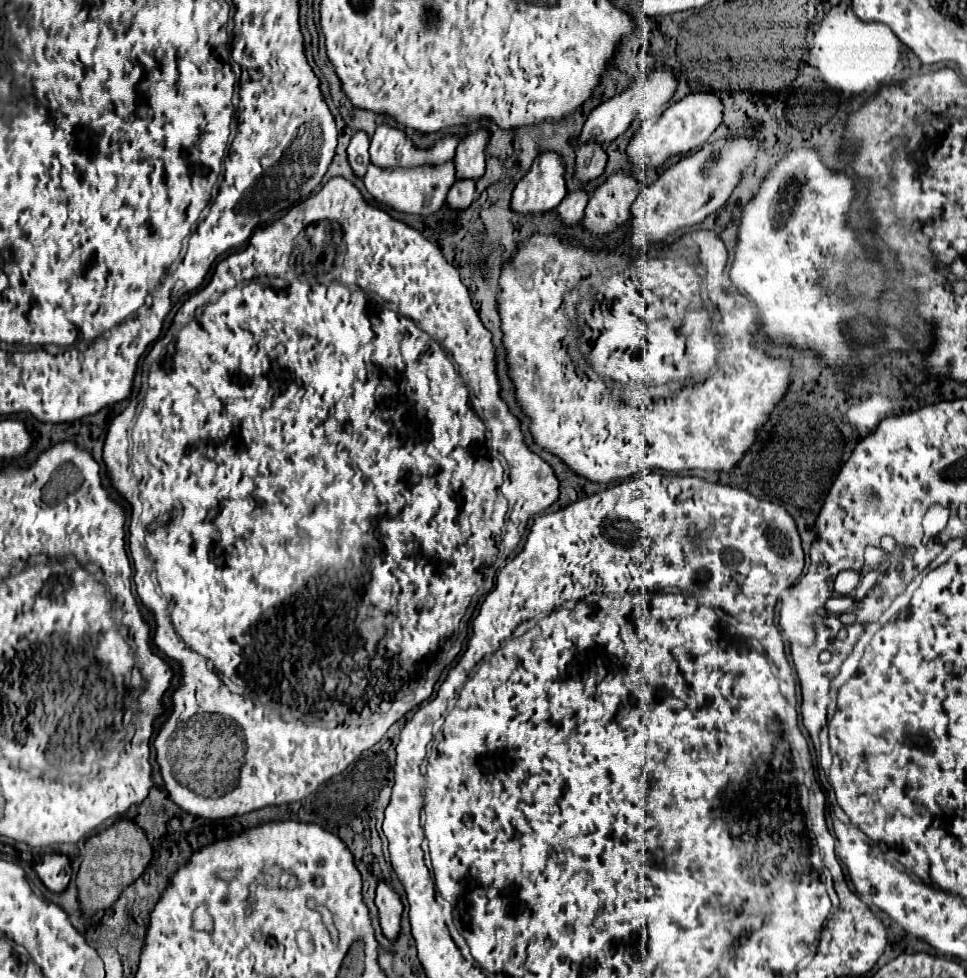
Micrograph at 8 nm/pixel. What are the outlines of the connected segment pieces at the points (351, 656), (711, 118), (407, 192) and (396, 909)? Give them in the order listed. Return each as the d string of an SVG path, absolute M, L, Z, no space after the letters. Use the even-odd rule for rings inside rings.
M333 176L333 178L331 178L331 180L329 180L329 182L327 182L327 184L325 184L325 186L323 186L323 188L321 188L321 190L319 190L319 192L315 192L315 194L311 194L311 196L309 196L309 198L305 198L305 200L303 200L303 202L299 202L299 204L295 204L295 206L293 206L293 208L291 208L291 210L289 210L289 212L287 212L287 214L285 214L285 216L281 216L281 218L279 218L279 220L275 220L275 222L271 222L271 224L265 224L265 226L261 226L261 228L257 228L257 230L255 230L255 234L253 234L253 236L251 236L251 240L249 240L249 244L247 244L247 248L245 248L245 250L241 250L241 252L237 252L237 253L235 253L235 254L232 254L232 255L230 255L230 256L228 256L228 257L227 257L227 258L225 258L225 260L221 260L221 262L219 262L219 264L217 264L217 268L215 268L215 274L213 274L213 278L211 278L211 282L209 282L209 284L207 284L207 286L205 286L205 288L201 288L201 289L200 289L200 290L199 290L199 291L197 291L197 292L195 292L195 293L194 293L194 294L192 294L192 295L191 295L191 296L190 296L190 297L189 297L189 298L188 298L188 299L187 299L187 300L186 300L186 301L185 301L185 302L184 302L184 303L183 303L183 305L182 305L182 306L181 306L181 308L180 308L180 309L179 309L179 310L178 310L178 312L177 312L177 314L176 314L176 316L175 316L175 318L174 318L174 321L175 321L175 322L173 322L173 326L171 326L171 328L169 328L169 332L167 332L167 334L165 334L165 336L163 336L163 338L159 338L159 340L157 340L157 342L155 342L155 344L153 344L153 350L151 350L151 352L149 352L149 356L147 356L147 360L145 360L145 364L147 364L147 392L145 392L145 396L143 396L143 398L142 398L142 395L141 395L141 394L140 394L140 393L139 393L139 394L138 394L138 395L137 395L137 396L136 396L136 398L133 398L133 399L131 399L131 400L130 400L130 401L129 401L129 403L128 403L128 405L127 405L127 407L126 407L126 408L125 408L125 410L123 410L123 414L119 414L119 416L117 416L117 418L115 418L115 420L113 420L113 422L111 422L111 426L109 426L109 432L107 432L107 438L105 438L105 446L103 446L103 462L105 462L105 474L107 474L107 476L109 476L109 478L111 478L111 486L113 486L113 488L115 488L115 490L117 490L117 492L119 492L119 494L121 494L121 496L123 496L123 498L125 498L125 500L127 500L127 502L129 502L129 504L130 504L130 506L131 506L131 524L129 524L129 534L131 534L131 536L129 536L129 550L131 550L131 558L132 558L132 560L133 560L133 564L135 564L135 586L137 586L137 595L138 595L138 597L139 597L139 599L140 599L140 600L141 600L141 602L142 602L142 603L143 603L143 604L144 604L144 605L145 605L145 606L146 606L146 607L148 607L148 608L149 608L149 612L151 612L151 614L153 614L153 618L155 618L155 634L153 634L153 644L155 644L155 646L157 646L157 650L161 650L161 652L163 652L163 654L165 654L165 656L167 656L167 658L171 658L171 660L175 660L175 662L177 662L177 664L179 664L179 676L181 676L181 678L179 678L179 686L177 686L177 690L175 690L175 692L173 692L173 696L171 696L171 704L173 704L173 710L171 710L171 712L169 712L169 714L167 714L167 718L165 718L165 722L163 722L163 724L161 724L161 728L159 728L159 732L157 732L157 738L155 738L155 742L153 742L153 746L155 746L155 752L157 752L157 764L159 764L159 768L161 768L161 776L163 776L163 782L165 782L165 790L167 790L167 794L169 794L169 796L171 796L171 802L175 802L175 804L179 804L179 808L183 808L183 810L187 810L187 812L191 812L191 814L193 814L193 816L203 816L203 818L229 818L229 816L239 816L239 814L247 814L247 812L251 812L251 810L257 810L257 808L263 808L263 806L281 806L281 804L287 804L287 802L297 802L297 800L303 800L303 798L305 798L305 796L309 796L309 794L311 794L311 792L313 792L313 790L315 790L315 788L317 788L317 786L319 786L319 784L323 784L323 782L325 782L325 780L329 780L329 778L331 778L331 776L337 776L337 774L341 774L341 772L343 772L343 770L345 770L345 768L347 768L347 766L349 766L349 764L351 764L351 762L355 762L355 760L357 760L357 758L359 758L359 756L361 756L361 754L363 754L363 752L365 752L365 750L369 750L369 748L371 748L371 746L375 746L375 744L377 744L377 742L379 742L379 740L381 740L381 738L383 738L383 734L385 734L385 732L387 732L387 730L389 730L389 728L391 728L391 726L393 726L393 724L395 724L395 722L397 722L397 720L399 720L399 718L402 718L402 717L403 717L403 716L404 716L404 715L405 715L405 714L406 714L406 713L407 713L407 712L409 712L409 710L412 710L412 709L413 709L413 708L414 708L414 707L416 707L416 706L418 706L418 705L420 705L420 704L421 704L421 703L422 703L422 702L424 702L424 701L426 701L426 700L427 700L427 698L429 698L429 696L431 696L431 692L433 692L433 689L434 689L434 686L435 686L435 682L437 682L437 680L439 680L439 676L441 676L441 672L443 672L443 668L445 668L445 666L449 666L449 664L451 664L451 660L453 660L453 658L455 658L455 656L457 656L457 654L455 654L455 652L449 652L449 648L451 648L451 644L453 644L453 642L455 642L455 636L457 636L457 630L459 630L459 622L461 622L461 618L463 618L463 616L465 616L465 610L467 610L467 606L469 606L469 604L471 604L471 605L470 605L470 608L471 608L471 609L472 609L472 610L474 610L474 609L475 609L475 607L476 607L476 605L477 605L477 604L478 604L478 601L473 601L473 602L472 602L472 603L471 603L471 600L473 600L473 596L475 596L475 592L477 592L477 590L479 590L479 588L481 588L481 586L483 586L483 581L484 581L484 580L485 580L485 579L484 579L484 578L485 578L485 575L487 575L487 574L491 574L491 572L492 572L492 571L493 571L493 572L492 572L492 573L493 573L493 574L494 574L494 572L497 572L497 570L498 570L498 569L499 569L499 568L500 568L500 567L501 567L501 566L502 566L502 565L501 565L501 564L502 564L502 563L503 563L503 561L505 561L505 560L506 560L506 558L507 558L507 556L509 556L509 554L511 554L511 552L513 552L513 550L515 550L515 546L517 546L517 544L519 544L519 538L521 538L521 536L523 536L523 532L525 532L525 526L527 526L527 522L529 522L529 518L531 518L531 516L535 516L535 514L539 514L539 512L543 512L543 510L547 510L547 508L549 508L549 506L551 506L551 504L553 504L553 502L555 502L555 500L557 500L557 498L559 498L559 482L557 482L557 478L555 478L555 474L553 474L553 468L551 468L551 466L549 466L549 464L547 464L547 462L545 462L545 460L541 460L541 458L539 458L539 456L537 456L537 454L535 454L535 452L531 452L531 450L529 450L529 448L527 448L527 446L525 446L525 444L523 444L523 434L521 434L521 430L519 430L519 420L517 420L517 418L515 418L515 416L513 416L513 414L511 414L511 412L509 412L509 408L507 408L507 404L505 404L505 402L503 402L503 400L501 400L501 398L499 398L499 384L497 384L497 376L495 376L495 370L493 370L493 356L495 356L495 350L493 350L493 344L491 344L491 332L489 332L489 330L487 330L487 328L485 328L485 326L483 326L483 324L481 324L481 320L479 320L479 316L477 316L477 314L475 314L475 310L473 310L473 304L471 304L471 298L469 298L469 292L467 292L467 288L465 288L465 284L463 284L463 282L461 282L461 278L459 278L459 270L457 270L457 268L455 268L455 266L453 266L453 264L449 264L449 262L447 262L447 260L445 260L445 258L443 258L443 254L441 254L441 252L439 252L439 248L437 248L437 246L435 246L435 244L431 244L431 242L429 242L429 240L427 240L427 238L423 238L423 234L421 234L421 232L419 232L419 230L415 230L415 228L413 228L413 226L407 226L407 224L405 224L405 222L399 222L399 220L395 220L395 218L391 218L391 216L389 216L389 214L387 214L387 212L385 212L385 210L381 210L381 208L379 208L379 206L373 206L373 204L369 204L369 202L365 202L365 198L363 198L363 196L361 196L361 192L359 192L359 190L357 190L357 188L355 188L355 184L353 184L353 182L349 182L349 180L347 180L347 178L343 178L343 176ZM287 272L295 272L295 278L299 278L299 280L287 280L287 278L281 278L281 276L287 276ZM437 442L441 442L441 444L443 444L443 448L441 448L441 452L443 452L443 454L445 454L445 452L447 452L447 450L451 450L451 448L453 448L453 450L457 450L457 452L447 452L447 454L445 454L445 456L439 456L439 460L435 460L435 458L433 458L433 452L435 452L435 450L437 450L437 448L435 448L435 444L437 444ZM508 475L509 475L509 482L511 482L511 490L513 490L513 510L511 510L511 516L509 516L509 517L506 517L506 515L507 515L507 514L508 514L508 513L509 513L509 503L508 503L508 500L507 500L507 499L506 499L506 498L505 498L505 496L504 496L504 495L503 495L503 494L502 494L502 492L501 492L501 490L499 490L499 488L501 488L501 486L502 486L502 484L503 484L503 482L504 482L504 481L506 481L506 479L508 479ZM245 660L251 660L251 672L249 672L249 676L243 676L243 678L247 678L247 680L251 680L251 682L247 682L247 688L245 688L245 692L235 692L235 690L233 690L233 688L231 688L231 686L229 686L229 684L227 684L227 682L225 682L225 680L223 680L223 676L225 676L225 670L247 670L247 668L243 668L243 662L245 662Z
M691 90L683 100L671 104L653 126L653 130L643 136L641 132L631 140L627 152L639 166L663 166L663 162L673 154L685 154L693 148L703 146L723 118L723 100L715 92Z
M447 160L447 164L433 164L433 166L419 166L419 168L379 168L373 162L365 174L365 186L369 194L399 212L427 216L433 214L447 198L449 186L455 182L455 164Z
M379 882L375 904L379 908L379 924L385 938L395 940L395 936L399 936L401 930L401 912L403 912L403 904L399 896L391 890L391 886Z

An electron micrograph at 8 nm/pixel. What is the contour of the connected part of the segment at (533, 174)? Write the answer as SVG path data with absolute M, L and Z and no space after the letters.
M553 150L541 152L533 160L531 170L515 186L511 208L525 214L553 210L567 194L563 174L563 158Z

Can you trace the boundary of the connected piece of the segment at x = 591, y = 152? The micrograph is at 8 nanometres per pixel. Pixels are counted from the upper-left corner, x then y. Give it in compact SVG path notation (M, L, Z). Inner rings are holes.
M581 144L575 154L577 154L577 172L575 172L577 180L589 182L603 174L607 162L603 144Z

